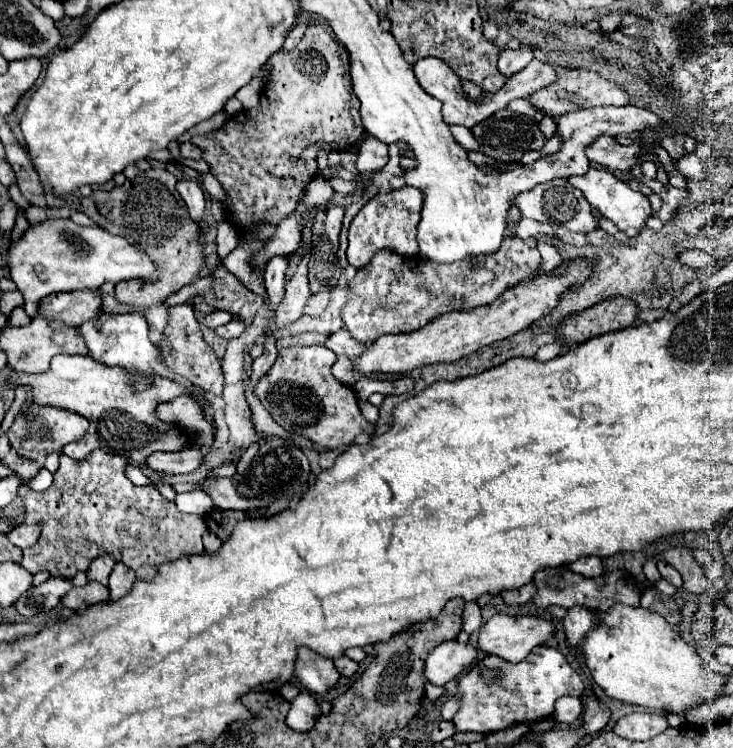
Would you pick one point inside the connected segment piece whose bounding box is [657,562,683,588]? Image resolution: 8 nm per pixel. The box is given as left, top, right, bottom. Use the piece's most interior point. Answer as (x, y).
(668, 572)

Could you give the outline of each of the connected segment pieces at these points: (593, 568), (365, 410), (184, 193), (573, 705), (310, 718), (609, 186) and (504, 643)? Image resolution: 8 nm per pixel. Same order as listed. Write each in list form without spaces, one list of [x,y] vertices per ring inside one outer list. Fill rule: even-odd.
[[[583,556],[577,562],[571,562],[569,568],[587,578],[597,578],[599,574],[603,574],[603,562],[599,556]]]
[[[359,400],[359,408],[361,408],[361,414],[363,414],[371,424],[377,422],[377,418],[379,418],[379,410],[377,410],[373,404],[369,404],[367,400]]]
[[[179,180],[177,192],[185,200],[191,218],[203,226],[203,210],[205,210],[205,192],[197,180]]]
[[[563,696],[555,704],[555,720],[563,724],[573,724],[581,716],[581,712],[583,712],[583,704],[579,698],[573,696]]]
[[[301,692],[295,700],[291,700],[291,710],[285,722],[293,730],[311,730],[319,716],[321,716],[321,710],[315,698],[309,692]]]
[[[589,168],[589,172],[583,174],[583,176],[571,176],[569,182],[585,194],[587,202],[589,202],[593,208],[597,208],[597,210],[599,210],[603,216],[607,216],[611,222],[615,222],[615,226],[617,226],[619,230],[623,230],[623,232],[635,230],[635,232],[639,234],[639,232],[645,228],[647,218],[653,216],[653,208],[651,208],[649,198],[647,198],[643,192],[631,190],[627,182],[617,180],[609,170],[603,170],[603,168]]]
[[[495,614],[493,618],[489,618],[477,634],[477,648],[487,654],[495,654],[501,658],[507,658],[509,662],[519,662],[523,660],[535,646],[545,644],[547,640],[551,640],[553,636],[553,624],[541,618],[533,618],[533,616],[507,616],[507,614]]]

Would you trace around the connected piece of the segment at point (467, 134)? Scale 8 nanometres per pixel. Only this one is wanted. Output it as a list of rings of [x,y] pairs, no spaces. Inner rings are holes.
[[[451,126],[451,134],[453,134],[455,142],[459,142],[465,150],[477,150],[477,148],[479,148],[469,128],[463,128],[463,126]]]

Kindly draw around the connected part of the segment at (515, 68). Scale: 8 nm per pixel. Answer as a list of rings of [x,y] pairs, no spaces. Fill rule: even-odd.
[[[527,44],[527,46],[521,46],[517,50],[501,52],[501,56],[499,56],[499,70],[505,76],[513,76],[515,72],[519,72],[523,66],[527,66],[533,60],[533,50],[535,48],[531,44]]]

